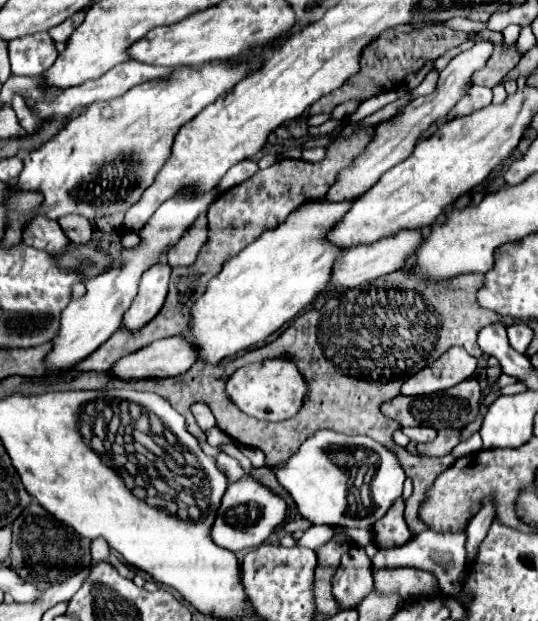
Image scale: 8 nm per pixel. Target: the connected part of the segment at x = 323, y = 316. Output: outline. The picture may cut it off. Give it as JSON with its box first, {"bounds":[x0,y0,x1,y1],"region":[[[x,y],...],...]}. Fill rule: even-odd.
{"bounds":[38,271,516,535],"region":[[[396,271],[372,283],[364,283],[362,287],[342,287],[330,291],[318,307],[310,307],[302,315],[298,315],[276,341],[260,349],[246,351],[242,357],[224,365],[198,361],[184,375],[138,381],[122,381],[112,373],[82,373],[70,369],[64,373],[40,375],[38,383],[46,385],[46,393],[56,389],[66,391],[108,387],[154,391],[168,399],[170,405],[186,419],[190,405],[204,401],[212,409],[218,429],[242,445],[260,449],[266,455],[264,467],[268,469],[274,469],[278,463],[286,461],[300,447],[300,443],[314,435],[318,429],[332,429],[346,435],[368,435],[400,455],[400,463],[414,485],[414,493],[406,499],[406,523],[418,535],[420,531],[428,529],[428,525],[424,525],[418,517],[418,509],[426,497],[426,491],[444,469],[452,467],[454,457],[446,455],[428,459],[408,453],[406,447],[398,447],[392,439],[392,433],[398,429],[398,423],[386,419],[380,413],[380,403],[396,397],[400,393],[404,379],[434,363],[444,351],[448,351],[448,347],[460,345],[468,351],[468,355],[480,359],[484,353],[480,351],[476,337],[482,327],[494,321],[500,321],[504,325],[516,323],[478,305],[476,289],[480,285],[482,275],[476,273],[446,279],[444,283],[420,283],[418,279],[408,277],[408,273],[404,271]],[[272,357],[286,357],[292,363],[296,363],[298,371],[304,375],[308,383],[304,407],[292,419],[280,423],[264,423],[252,419],[250,415],[244,415],[244,411],[240,411],[224,391],[224,383],[228,381],[228,375],[232,375],[232,371],[240,369],[242,365],[260,363]]]}

